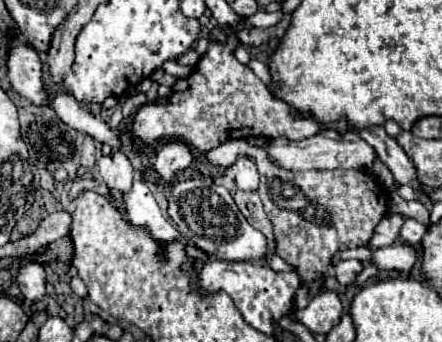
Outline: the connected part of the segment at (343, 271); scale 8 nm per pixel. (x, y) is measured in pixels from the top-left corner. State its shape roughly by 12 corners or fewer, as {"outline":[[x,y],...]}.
{"outline":[[356,259],[338,261],[334,273],[340,285],[352,285],[362,271]]}

